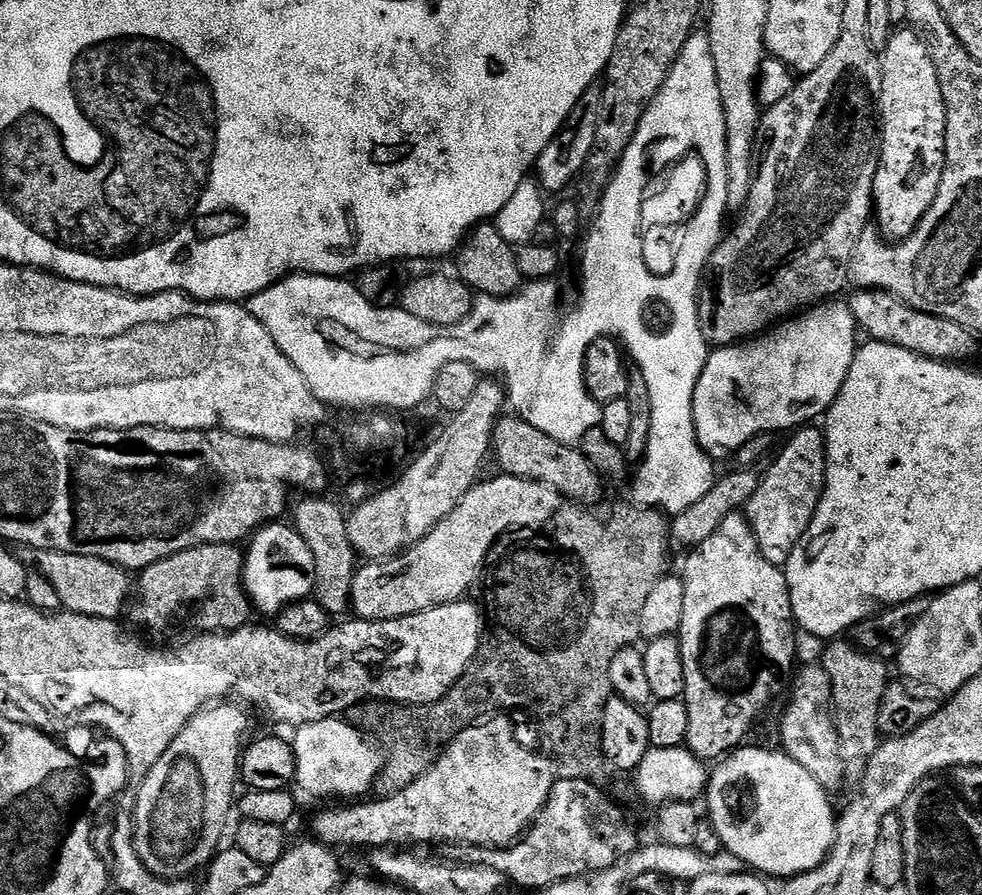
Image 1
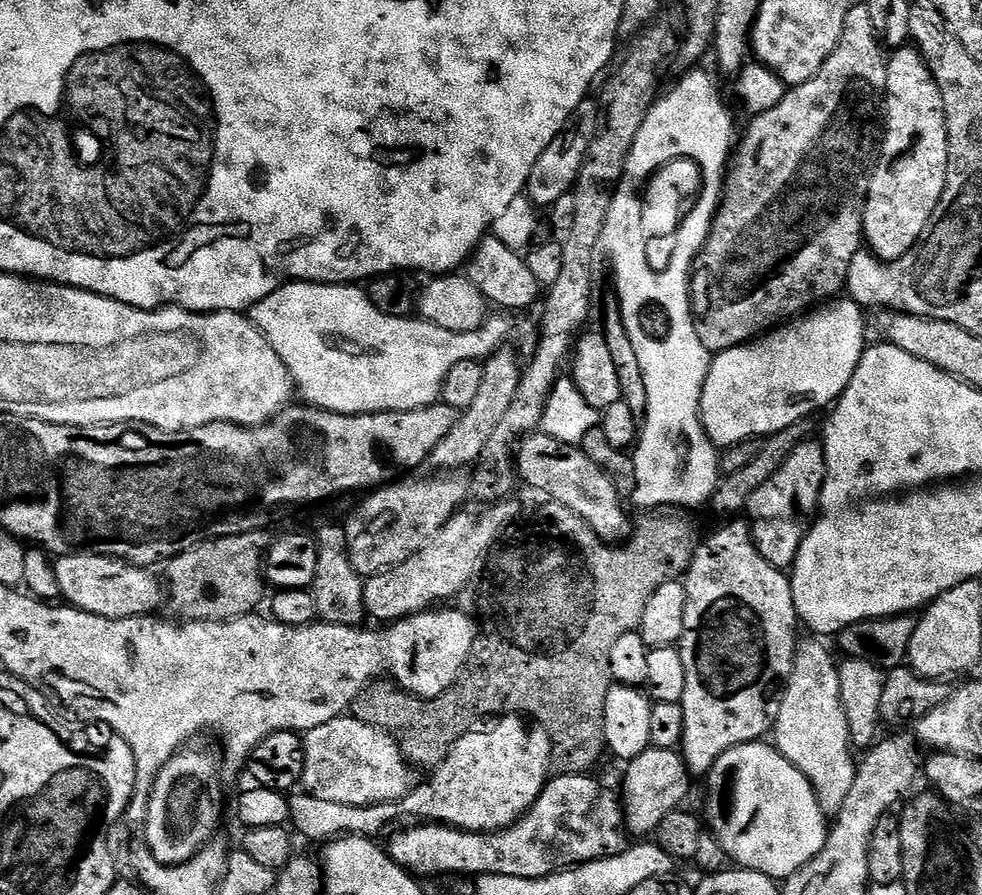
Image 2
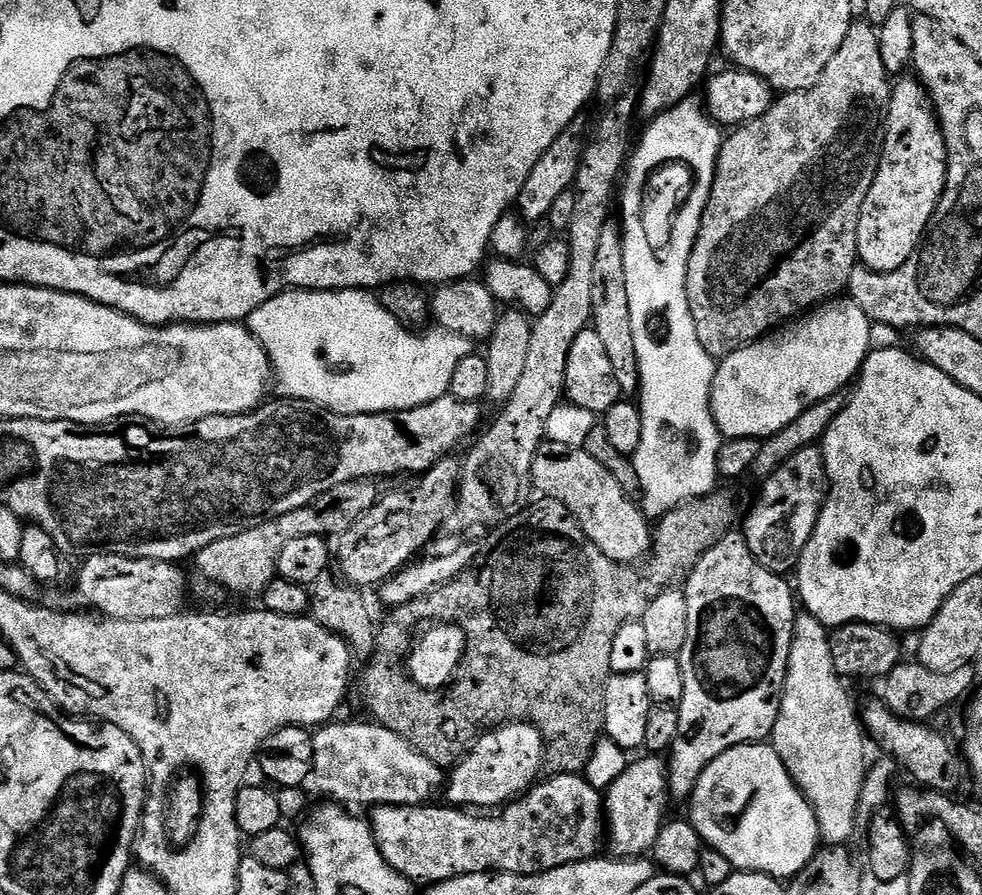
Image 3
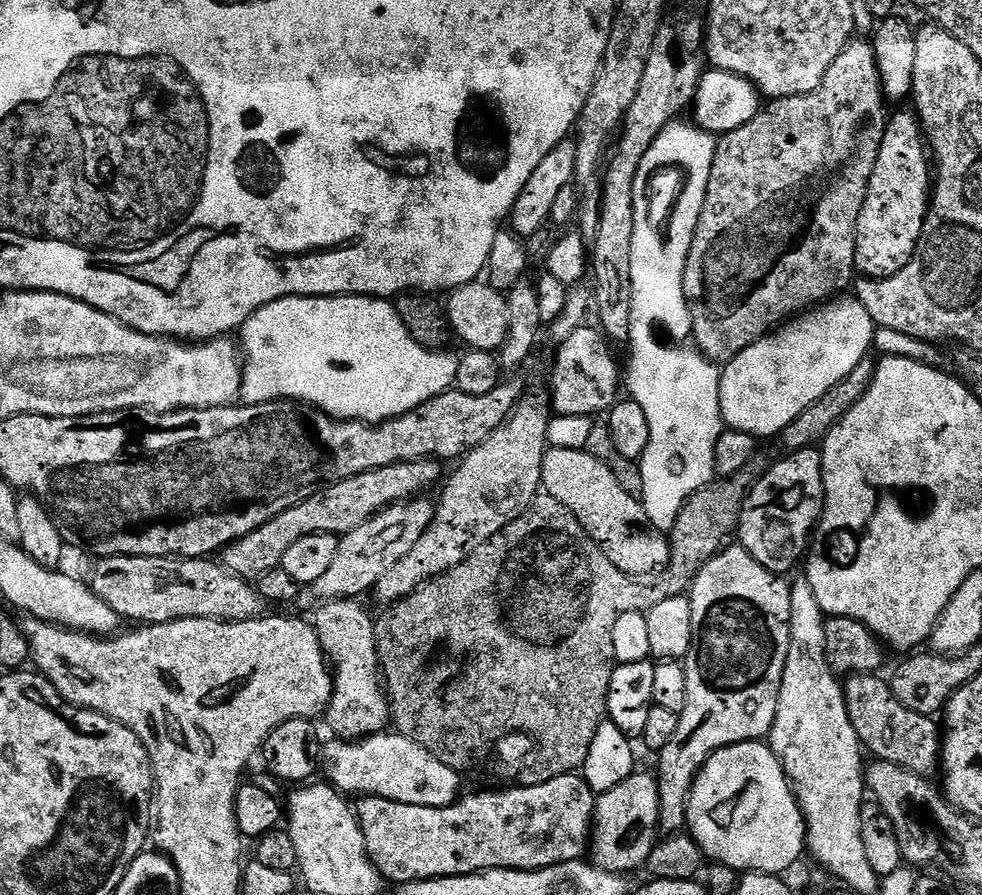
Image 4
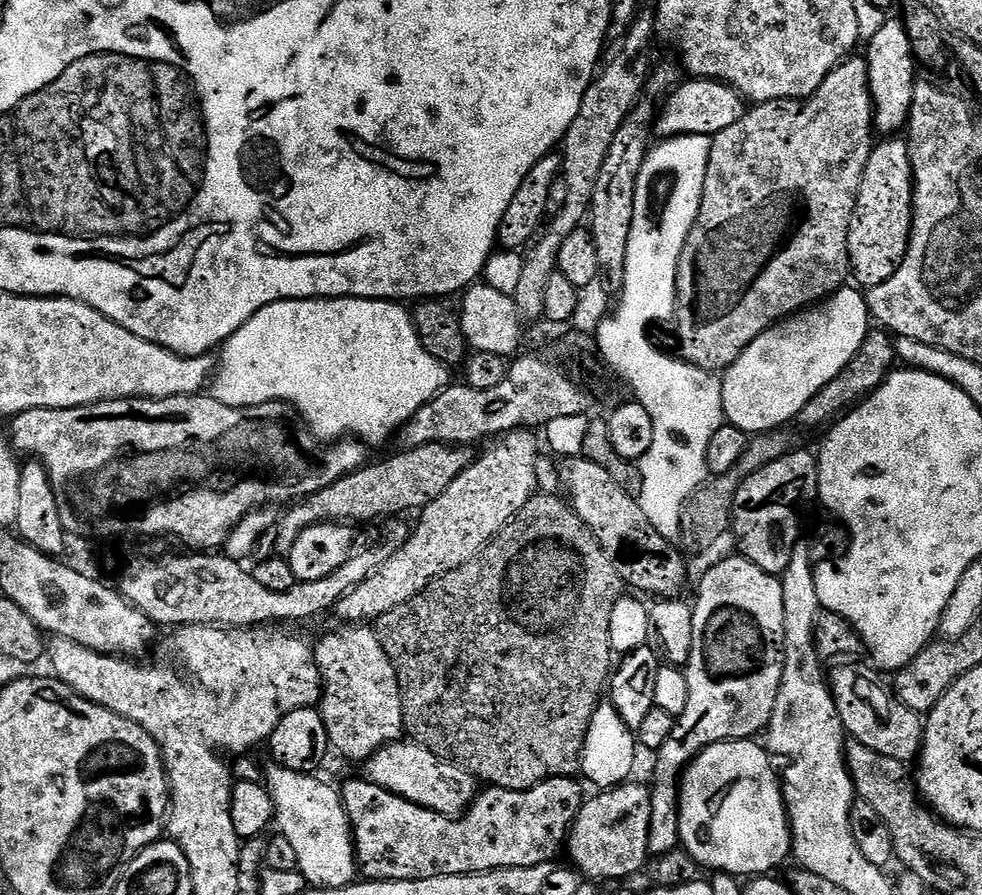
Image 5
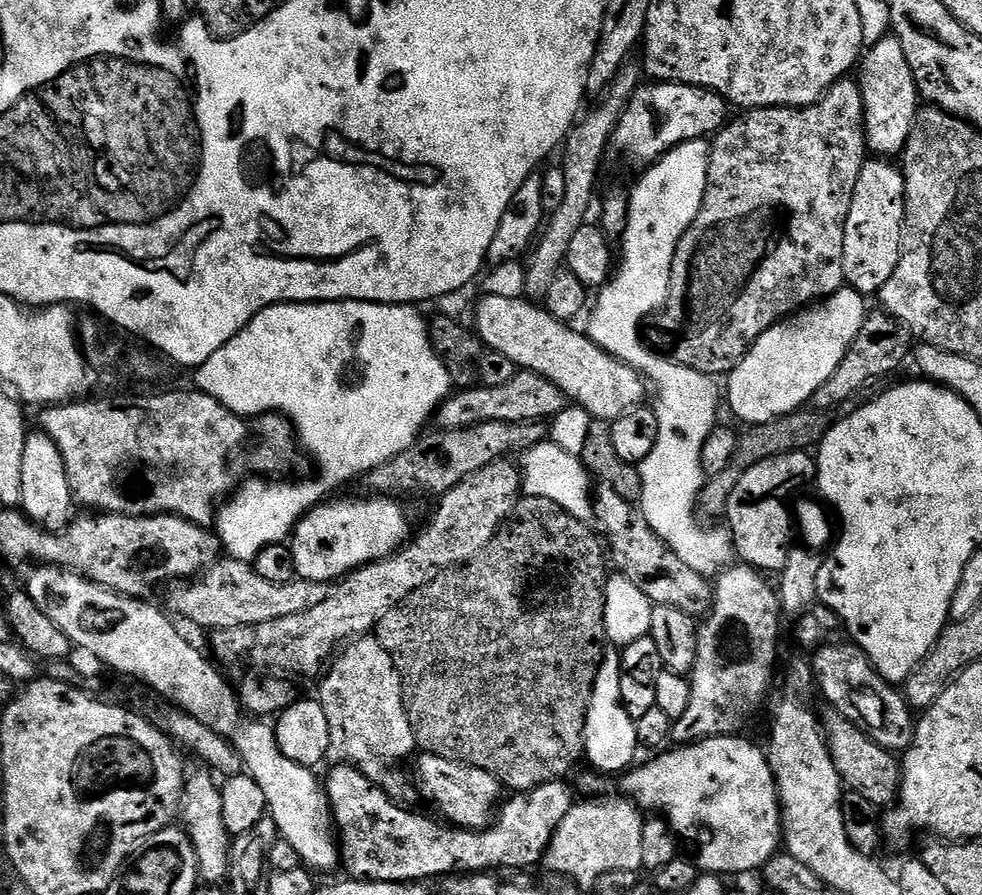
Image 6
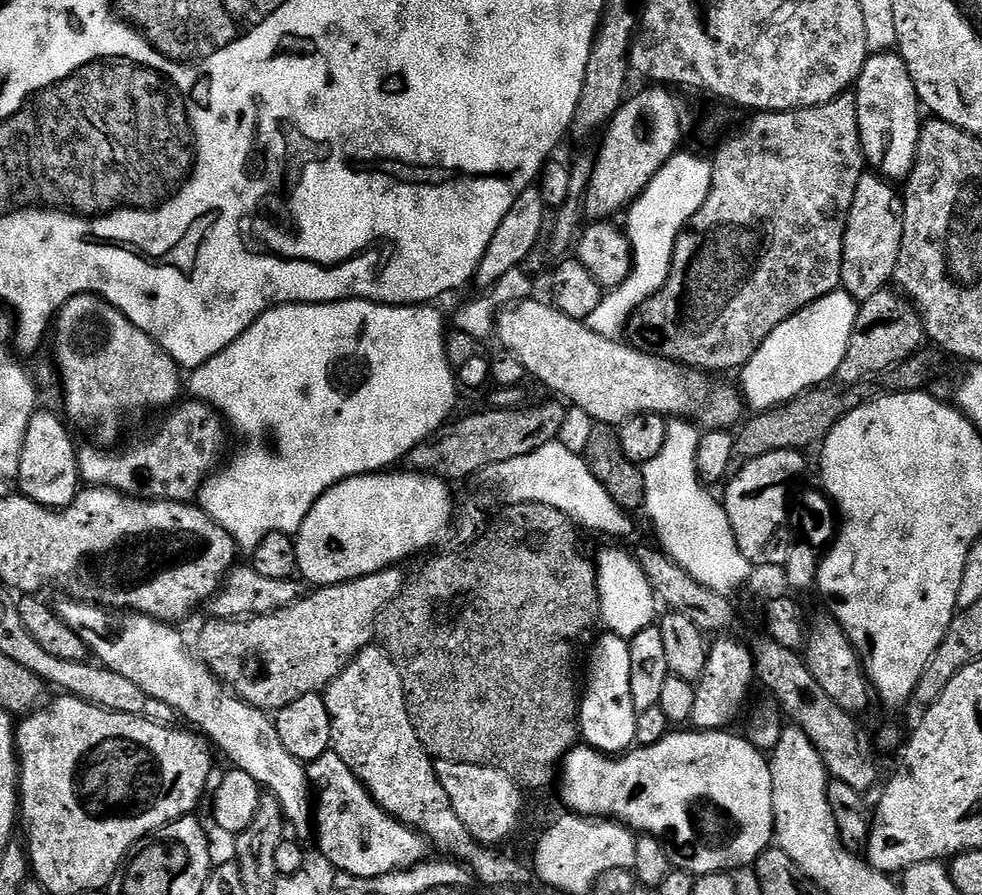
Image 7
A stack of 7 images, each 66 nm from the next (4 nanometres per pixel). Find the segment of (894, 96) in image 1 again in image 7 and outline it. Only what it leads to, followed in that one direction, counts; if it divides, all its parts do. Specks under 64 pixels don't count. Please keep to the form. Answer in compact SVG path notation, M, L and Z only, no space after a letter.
M865 174L854 190L854 202L844 235L840 282L843 291L850 293L858 302L885 291L893 283L896 274L904 229L904 205L901 193L892 188L895 187L883 176Z

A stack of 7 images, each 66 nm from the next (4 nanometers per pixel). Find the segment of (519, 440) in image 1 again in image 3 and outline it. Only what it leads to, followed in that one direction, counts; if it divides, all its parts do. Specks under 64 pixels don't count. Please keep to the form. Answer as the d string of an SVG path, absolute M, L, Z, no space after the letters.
M545 439L534 458L532 483L541 497L562 502L562 506L566 506L566 510L574 514L574 518L580 523L590 542L594 542L594 546L598 546L598 550L602 550L606 558L619 564L636 564L651 553L654 528L649 517L644 515L643 507L633 497L628 496L610 470L606 470L601 462L592 458L584 448L562 446L558 442Z

